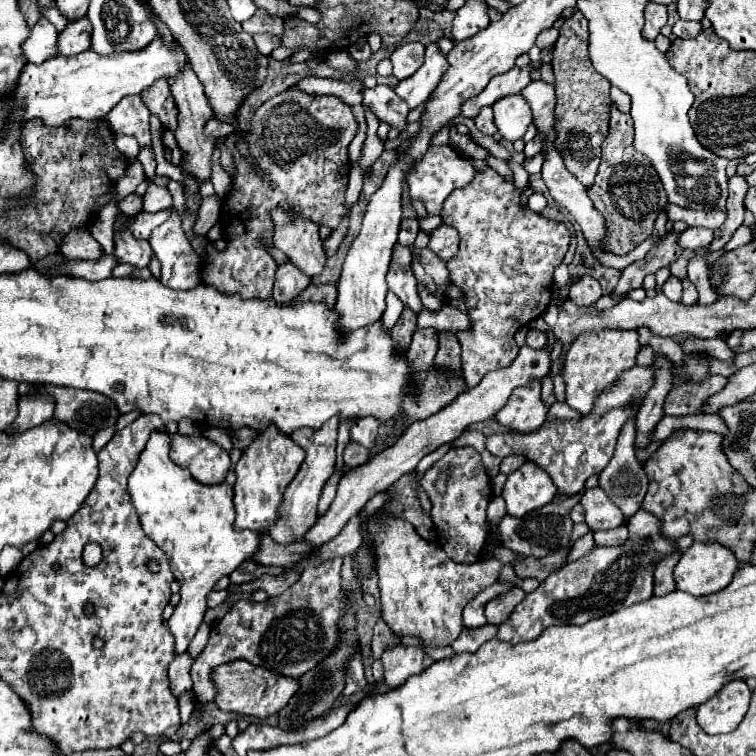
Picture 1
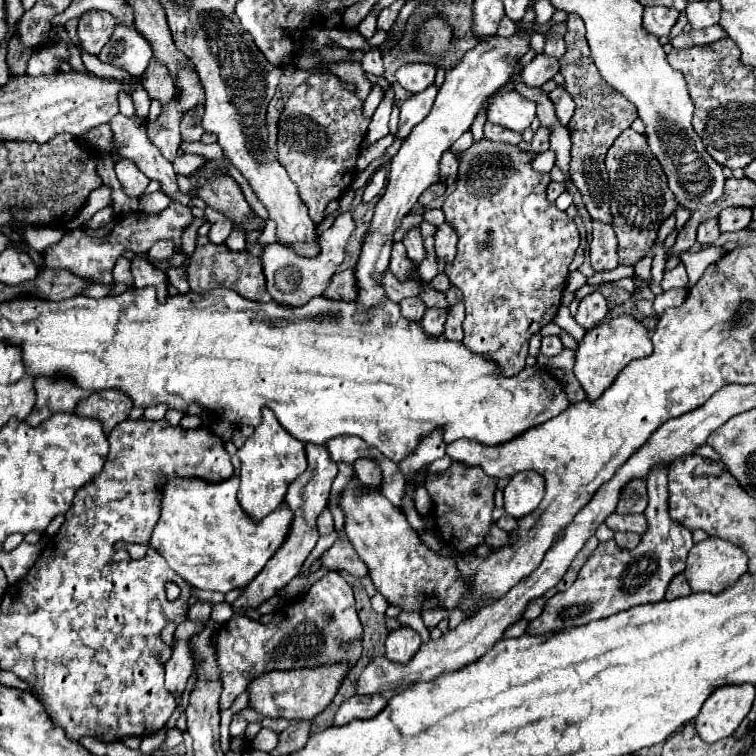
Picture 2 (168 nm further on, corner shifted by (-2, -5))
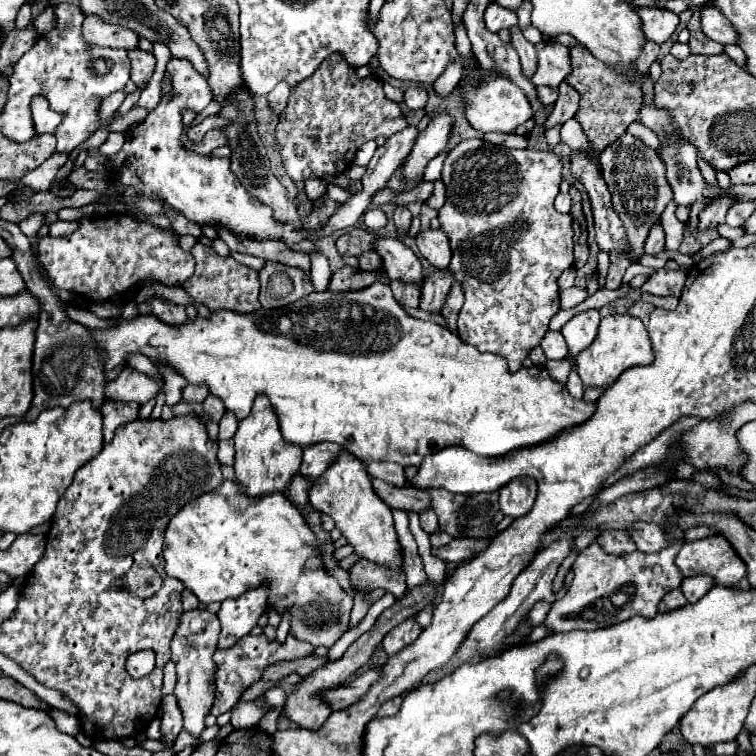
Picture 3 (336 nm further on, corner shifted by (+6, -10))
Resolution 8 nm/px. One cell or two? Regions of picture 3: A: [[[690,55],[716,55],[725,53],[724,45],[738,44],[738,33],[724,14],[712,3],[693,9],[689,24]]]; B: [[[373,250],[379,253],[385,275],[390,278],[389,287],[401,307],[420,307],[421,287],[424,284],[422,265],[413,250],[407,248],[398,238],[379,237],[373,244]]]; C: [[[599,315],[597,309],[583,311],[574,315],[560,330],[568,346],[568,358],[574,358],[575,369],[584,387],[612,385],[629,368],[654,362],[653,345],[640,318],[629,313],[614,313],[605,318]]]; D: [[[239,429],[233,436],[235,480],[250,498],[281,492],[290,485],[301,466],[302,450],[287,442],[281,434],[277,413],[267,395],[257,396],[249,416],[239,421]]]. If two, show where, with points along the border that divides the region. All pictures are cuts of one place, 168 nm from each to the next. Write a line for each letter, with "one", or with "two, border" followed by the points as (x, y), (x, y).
A: two, border (699, 8), (701, 30), (708, 37), (723, 45)
B: two, border (390, 280), (397, 279), (400, 282), (414, 282), (420, 287)
C: two, border (600, 318), (594, 339), (574, 359)
D: one

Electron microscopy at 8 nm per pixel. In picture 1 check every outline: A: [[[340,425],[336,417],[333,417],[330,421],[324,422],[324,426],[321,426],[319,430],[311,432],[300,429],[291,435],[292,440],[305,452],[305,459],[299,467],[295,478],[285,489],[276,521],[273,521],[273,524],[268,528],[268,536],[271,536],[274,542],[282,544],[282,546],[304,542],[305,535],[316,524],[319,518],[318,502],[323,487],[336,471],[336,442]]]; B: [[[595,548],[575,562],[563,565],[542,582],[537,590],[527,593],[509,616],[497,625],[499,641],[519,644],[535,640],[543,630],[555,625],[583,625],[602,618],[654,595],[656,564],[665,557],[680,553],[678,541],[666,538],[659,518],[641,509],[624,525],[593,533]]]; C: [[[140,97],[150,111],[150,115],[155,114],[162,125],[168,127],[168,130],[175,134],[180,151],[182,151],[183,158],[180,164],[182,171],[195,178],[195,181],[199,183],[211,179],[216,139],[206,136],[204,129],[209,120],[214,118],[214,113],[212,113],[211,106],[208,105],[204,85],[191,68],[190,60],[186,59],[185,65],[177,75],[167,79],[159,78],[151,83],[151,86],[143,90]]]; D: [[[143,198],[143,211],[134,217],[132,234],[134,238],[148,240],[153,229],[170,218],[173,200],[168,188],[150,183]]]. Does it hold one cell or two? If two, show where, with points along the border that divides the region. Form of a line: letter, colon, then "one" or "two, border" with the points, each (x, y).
A: one
B: two, border (625, 524), (627, 537), (619, 545), (604, 546), (595, 543)
C: two, border (167, 79), (166, 82), (170, 90), (171, 99), (177, 111), (174, 133)
D: two, border (171, 209), (166, 208), (154, 212), (143, 211)

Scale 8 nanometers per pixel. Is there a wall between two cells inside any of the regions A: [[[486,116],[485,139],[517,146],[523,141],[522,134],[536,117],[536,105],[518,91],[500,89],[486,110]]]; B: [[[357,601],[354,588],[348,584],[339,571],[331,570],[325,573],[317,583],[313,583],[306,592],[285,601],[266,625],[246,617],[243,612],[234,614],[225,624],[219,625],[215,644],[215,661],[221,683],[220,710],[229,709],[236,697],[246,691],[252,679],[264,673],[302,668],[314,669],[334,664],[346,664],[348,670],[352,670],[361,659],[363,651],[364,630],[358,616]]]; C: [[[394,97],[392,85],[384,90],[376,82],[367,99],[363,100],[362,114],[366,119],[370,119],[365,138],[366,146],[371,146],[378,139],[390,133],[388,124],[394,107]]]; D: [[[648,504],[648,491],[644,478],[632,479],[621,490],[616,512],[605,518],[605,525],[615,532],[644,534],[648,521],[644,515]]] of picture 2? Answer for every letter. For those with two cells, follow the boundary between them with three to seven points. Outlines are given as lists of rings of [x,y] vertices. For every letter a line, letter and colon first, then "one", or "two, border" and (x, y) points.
A: two, border (487, 121), (504, 126), (521, 134)
B: one
C: two, border (384, 90), (384, 95), (370, 119)
D: two, border (616, 512), (630, 513), (643, 514)

